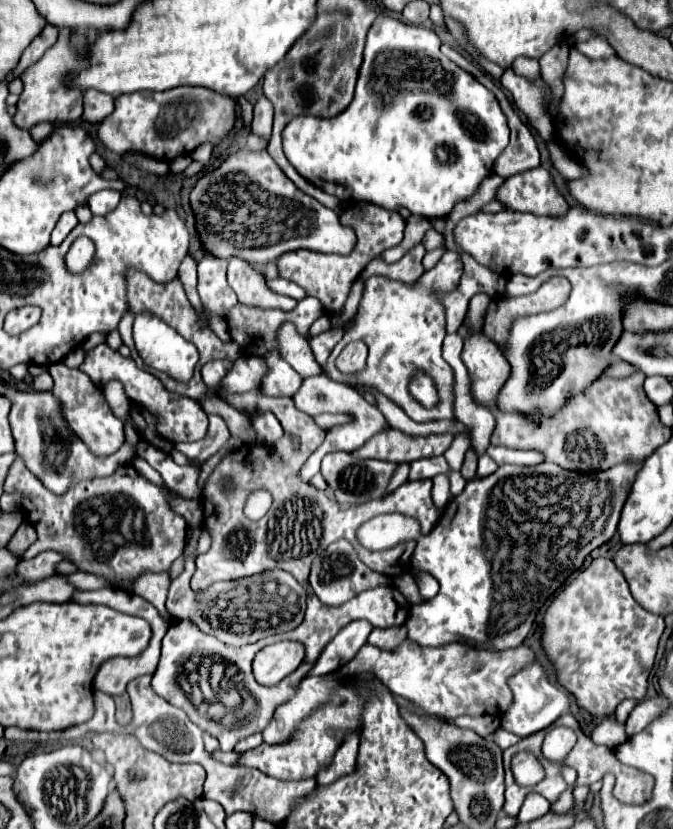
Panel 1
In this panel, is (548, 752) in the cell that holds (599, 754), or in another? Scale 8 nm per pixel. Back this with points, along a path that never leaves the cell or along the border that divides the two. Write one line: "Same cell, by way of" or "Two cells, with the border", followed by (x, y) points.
Two cells, with the border (559, 724), (573, 728), (577, 737), (576, 742), (573, 743), (572, 751), (568, 752), (568, 757), (563, 763)

